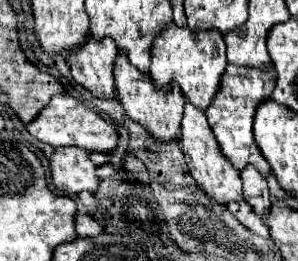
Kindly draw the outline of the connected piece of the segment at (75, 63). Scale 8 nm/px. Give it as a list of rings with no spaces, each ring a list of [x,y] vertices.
[[[91,34],[79,50],[67,54],[71,76],[77,84],[91,90],[97,98],[113,98],[113,62],[117,56],[117,46],[111,38],[101,38],[95,42]]]

